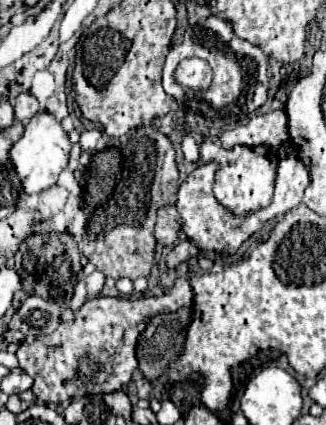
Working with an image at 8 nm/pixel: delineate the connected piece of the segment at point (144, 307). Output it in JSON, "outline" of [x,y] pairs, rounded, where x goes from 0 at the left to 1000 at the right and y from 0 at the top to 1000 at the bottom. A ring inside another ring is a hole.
{"outline":[[[543,654],[531,687],[500,696],[439,696],[420,706],[377,701],[273,701],[224,748],[224,762],[193,758],[163,786],[144,791],[83,791],[52,824],[52,847],[83,880],[101,885],[101,927],[120,946],[187,951],[218,936],[248,936],[267,927],[322,927],[365,918],[396,904],[408,871],[420,871],[414,824],[390,824],[377,809],[377,786],[390,772],[451,762],[475,739],[537,734],[561,720],[592,715],[592,682],[567,654]]]}

